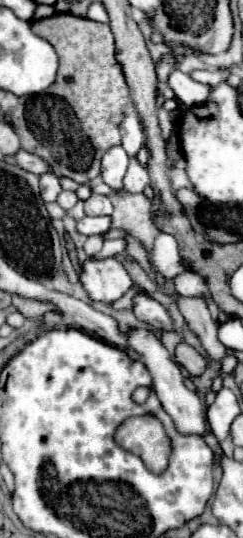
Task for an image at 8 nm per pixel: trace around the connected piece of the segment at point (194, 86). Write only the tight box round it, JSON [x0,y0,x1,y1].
[169,69,209,97]

